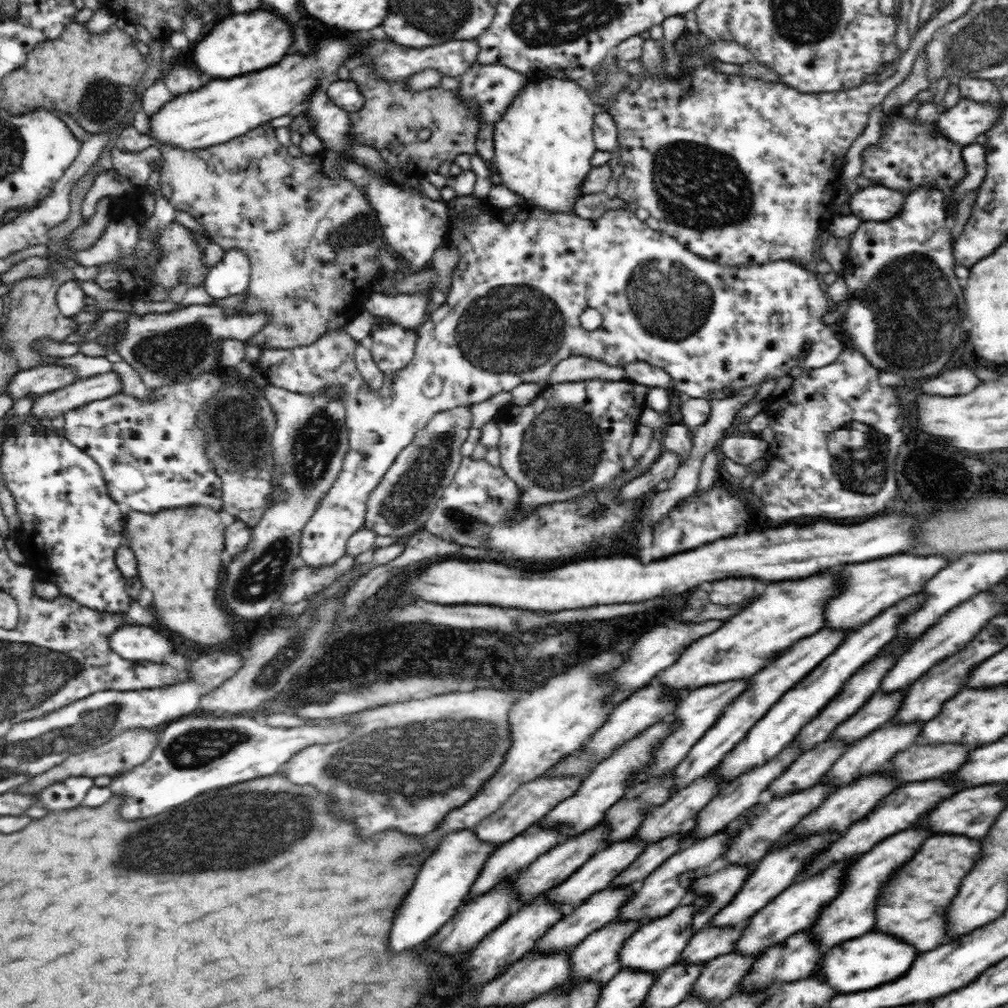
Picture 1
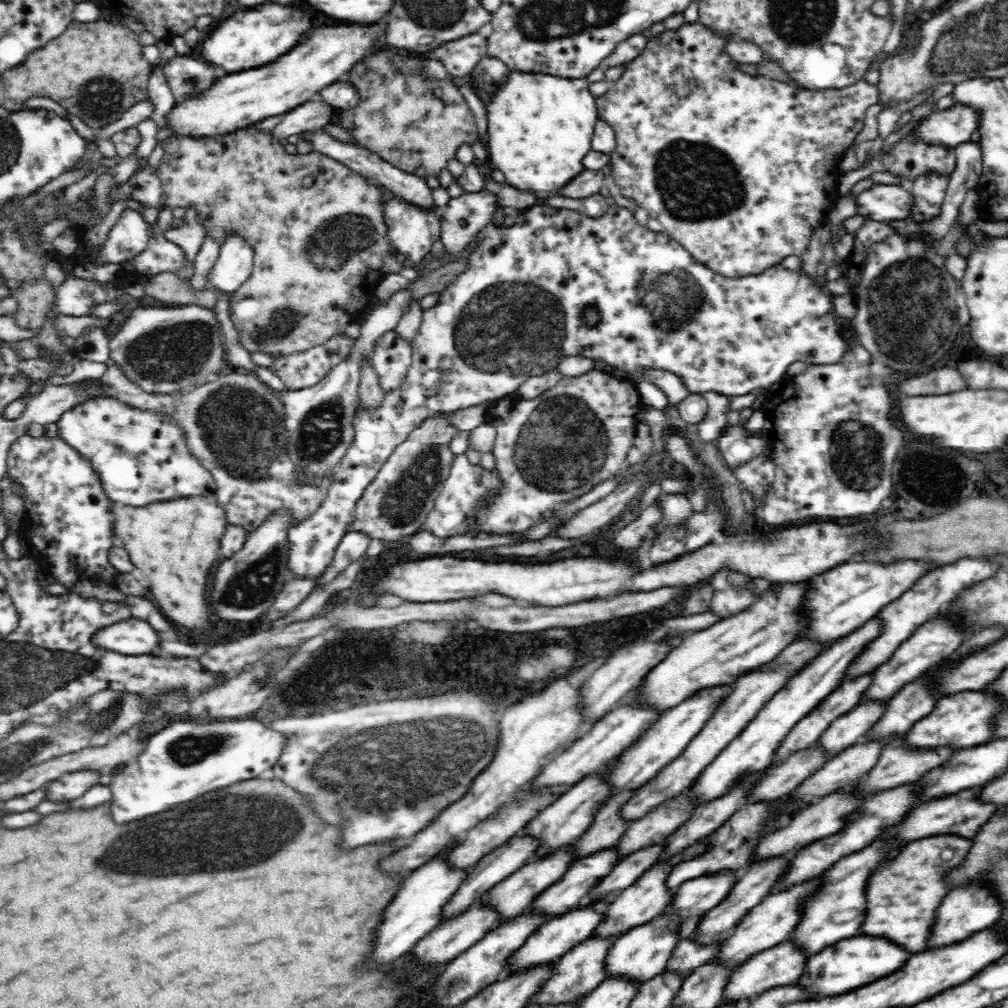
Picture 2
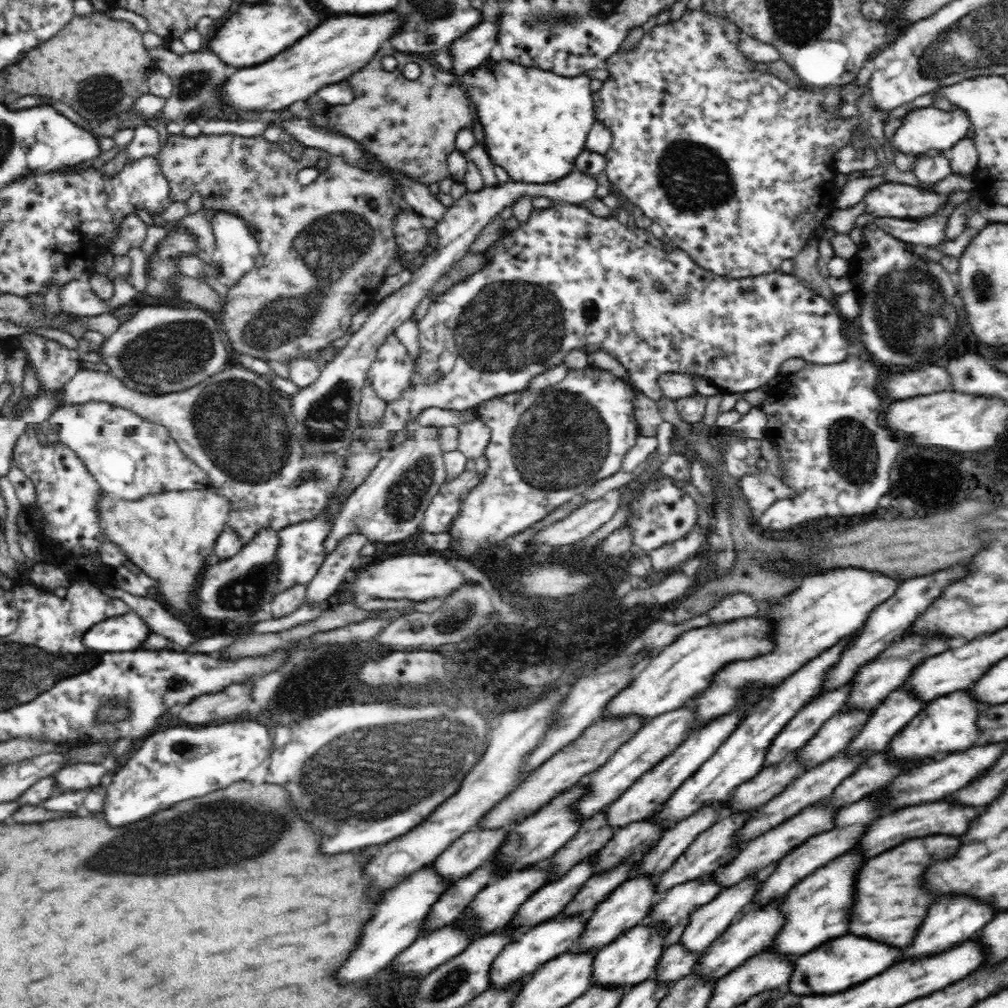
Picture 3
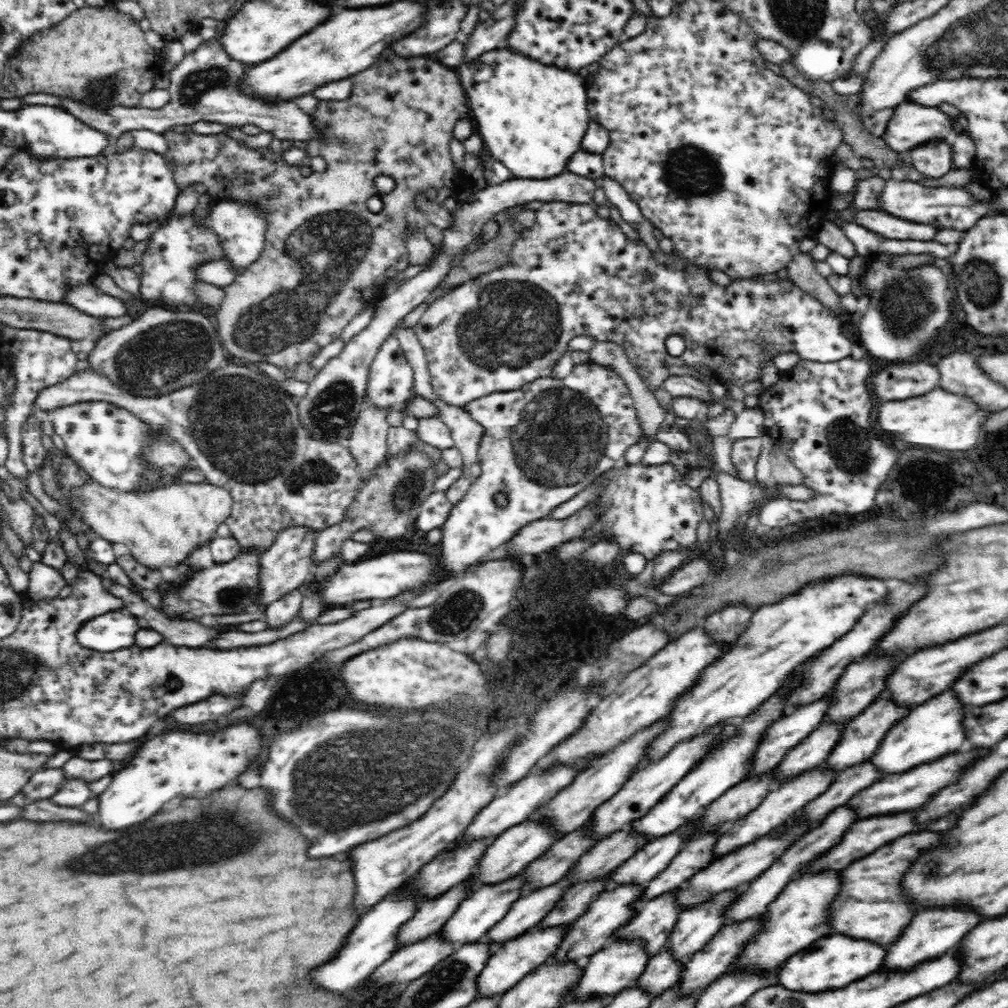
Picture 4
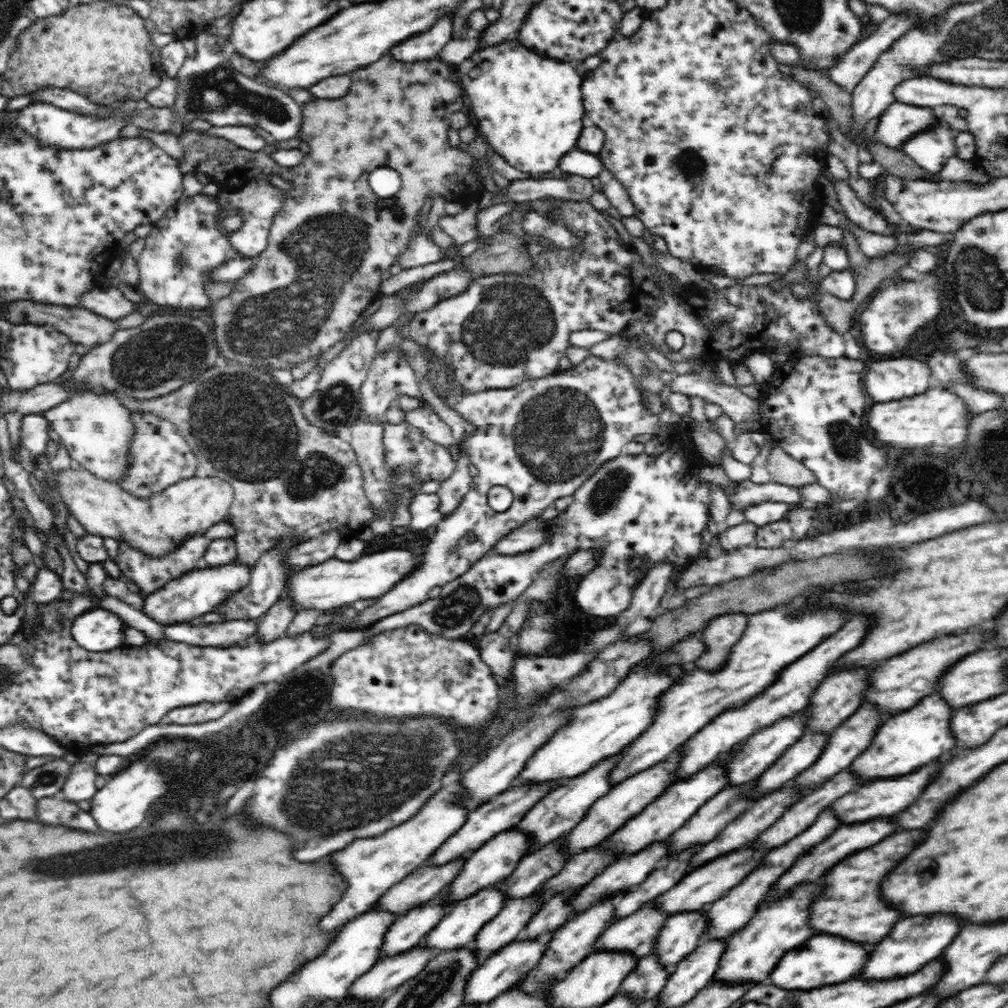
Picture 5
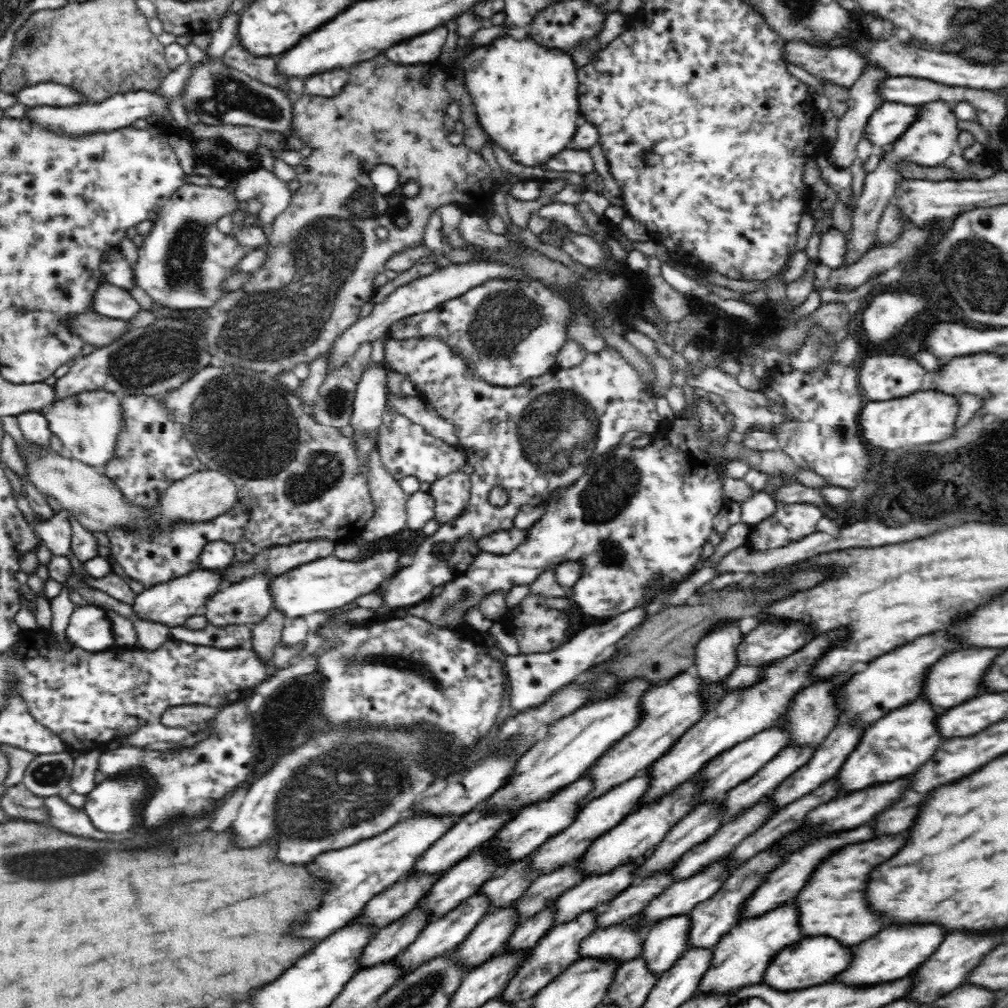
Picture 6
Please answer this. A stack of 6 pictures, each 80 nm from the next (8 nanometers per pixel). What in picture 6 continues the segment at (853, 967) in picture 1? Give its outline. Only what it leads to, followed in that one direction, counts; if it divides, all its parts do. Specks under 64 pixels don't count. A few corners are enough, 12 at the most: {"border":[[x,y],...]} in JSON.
{"border":[[804,938],[765,970],[778,991],[820,986],[844,970],[834,938]]}

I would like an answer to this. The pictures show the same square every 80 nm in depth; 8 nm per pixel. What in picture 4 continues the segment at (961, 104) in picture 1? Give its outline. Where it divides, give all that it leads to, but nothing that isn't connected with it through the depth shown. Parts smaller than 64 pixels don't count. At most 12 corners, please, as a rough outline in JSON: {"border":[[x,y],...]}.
{"border":[[909,101],[895,108],[883,139],[908,153],[946,142],[954,119],[938,107]]}

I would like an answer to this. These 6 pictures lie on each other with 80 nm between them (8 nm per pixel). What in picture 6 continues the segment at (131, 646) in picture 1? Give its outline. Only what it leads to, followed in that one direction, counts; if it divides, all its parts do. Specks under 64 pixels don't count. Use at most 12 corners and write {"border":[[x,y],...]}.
{"border":[[94,605],[74,610],[66,635],[90,652],[115,648],[111,620]]}

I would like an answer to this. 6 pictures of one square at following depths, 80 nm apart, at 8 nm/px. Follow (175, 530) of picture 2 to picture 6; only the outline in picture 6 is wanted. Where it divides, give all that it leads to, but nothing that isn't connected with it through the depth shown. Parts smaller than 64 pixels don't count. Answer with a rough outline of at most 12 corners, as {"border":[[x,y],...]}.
{"border":[[26,450],[30,480],[93,533],[151,541],[237,503],[230,475],[174,481],[156,506],[126,501],[98,468]]}

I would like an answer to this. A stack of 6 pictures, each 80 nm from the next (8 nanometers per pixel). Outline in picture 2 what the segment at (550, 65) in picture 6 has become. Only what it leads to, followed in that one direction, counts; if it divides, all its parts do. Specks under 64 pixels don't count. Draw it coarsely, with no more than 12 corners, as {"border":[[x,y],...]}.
{"border":[[633,34],[586,78],[512,70],[486,103],[488,163],[537,202],[585,168],[591,82]]}

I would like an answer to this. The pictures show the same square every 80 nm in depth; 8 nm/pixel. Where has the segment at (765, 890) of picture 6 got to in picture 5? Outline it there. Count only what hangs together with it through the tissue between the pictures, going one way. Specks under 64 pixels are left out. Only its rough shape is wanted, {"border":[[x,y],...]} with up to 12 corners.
{"border":[[892,822],[842,824],[801,856],[763,900],[796,884],[820,882],[828,866],[898,832]]}

